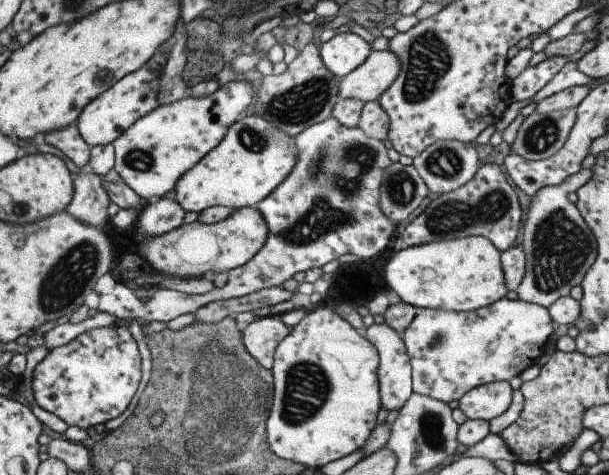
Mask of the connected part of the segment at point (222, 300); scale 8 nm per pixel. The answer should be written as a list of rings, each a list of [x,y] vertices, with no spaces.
[[[333,116],[306,127],[292,139],[297,149],[297,163],[293,165],[289,175],[267,197],[255,205],[267,227],[265,243],[249,261],[227,272],[227,281],[223,287],[213,288],[203,294],[185,294],[159,288],[146,301],[137,299],[133,292],[120,281],[115,284],[111,293],[98,295],[96,311],[113,315],[119,321],[128,322],[138,318],[148,323],[168,322],[177,316],[195,313],[195,323],[216,324],[227,316],[233,317],[235,314],[251,312],[258,307],[261,309],[261,307],[289,301],[294,293],[287,291],[281,285],[285,280],[293,277],[297,271],[306,272],[313,268],[322,268],[343,253],[353,253],[359,260],[364,260],[385,249],[393,235],[395,224],[385,219],[385,215],[379,211],[379,205],[377,205],[381,173],[391,163],[383,143],[365,135],[359,127],[347,128],[341,125]]]

